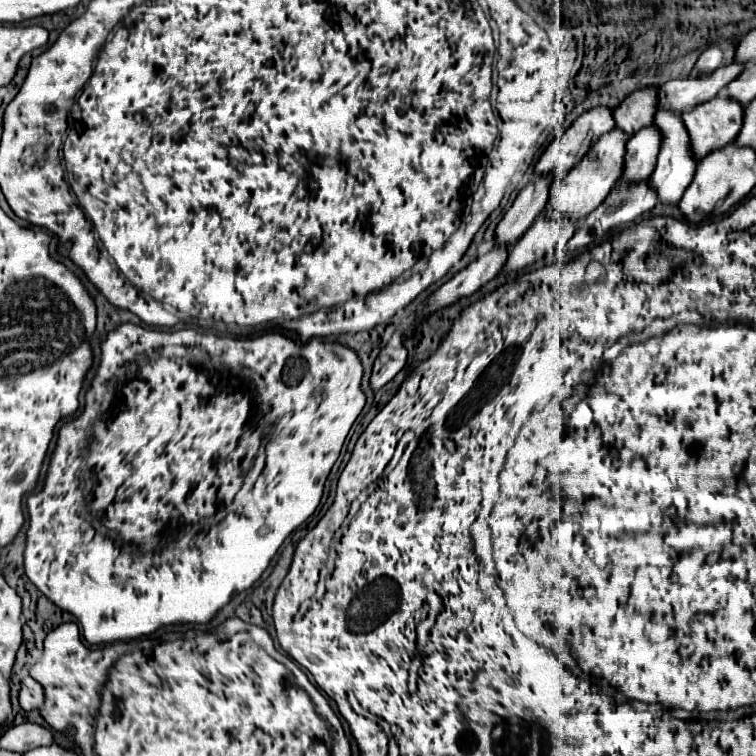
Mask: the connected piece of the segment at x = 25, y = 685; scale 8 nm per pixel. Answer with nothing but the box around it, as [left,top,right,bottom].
[19,676,43,710]

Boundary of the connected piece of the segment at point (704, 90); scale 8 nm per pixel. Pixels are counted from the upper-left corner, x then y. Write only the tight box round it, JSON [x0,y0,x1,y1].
[659,62,745,112]

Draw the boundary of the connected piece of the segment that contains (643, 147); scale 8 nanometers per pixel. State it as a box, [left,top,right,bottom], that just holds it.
[623,126,663,182]

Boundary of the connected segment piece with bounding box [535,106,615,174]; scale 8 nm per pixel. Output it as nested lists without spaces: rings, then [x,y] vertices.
[[[595,106],[583,112],[563,136],[548,145],[535,166],[535,172],[567,174],[571,166],[575,166],[585,156],[585,152],[599,140],[601,134],[615,128],[615,120],[611,118],[611,114],[613,110],[609,106]]]

